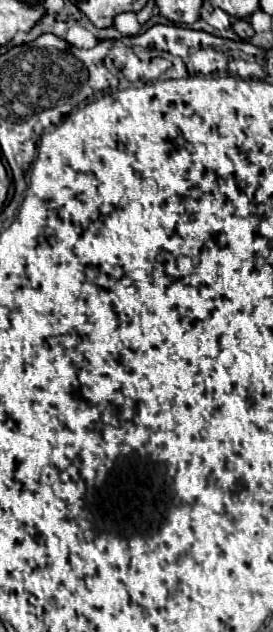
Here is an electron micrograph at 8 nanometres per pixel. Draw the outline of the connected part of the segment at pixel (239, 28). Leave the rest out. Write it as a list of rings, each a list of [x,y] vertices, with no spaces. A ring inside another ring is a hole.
[[[237,19],[235,23],[233,23],[233,31],[241,37],[241,39],[251,39],[253,37],[253,27],[249,25],[249,21],[245,21],[245,19]]]

